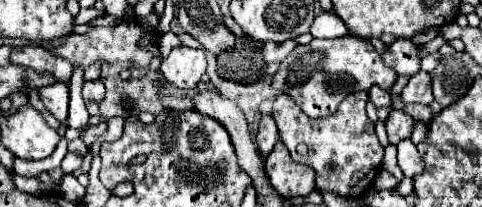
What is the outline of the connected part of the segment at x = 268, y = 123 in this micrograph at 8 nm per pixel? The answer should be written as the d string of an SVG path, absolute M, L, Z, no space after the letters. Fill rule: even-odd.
M262 116L262 122L260 122L258 134L256 134L256 144L258 144L258 150L260 150L262 158L266 158L270 154L276 140L278 140L278 130L276 130L274 118L272 116Z

